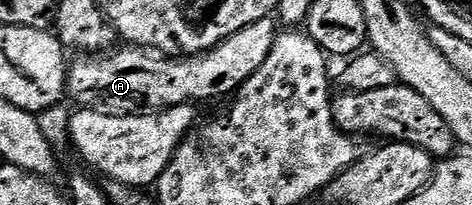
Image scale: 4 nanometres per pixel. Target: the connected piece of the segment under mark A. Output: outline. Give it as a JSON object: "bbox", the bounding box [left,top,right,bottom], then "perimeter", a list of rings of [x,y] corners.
{"bbox":[66,16,278,114],"perimeter":[[[269,16],[258,20],[254,24],[246,24],[246,28],[242,28],[238,32],[234,32],[234,36],[230,36],[226,41],[219,42],[218,45],[212,49],[207,50],[204,54],[194,54],[191,56],[157,56],[155,53],[149,52],[144,48],[124,48],[128,50],[120,50],[121,48],[113,49],[111,52],[101,53],[99,56],[80,56],[77,62],[73,61],[68,68],[68,89],[66,91],[69,99],[73,98],[80,108],[91,108],[93,110],[100,110],[104,114],[138,114],[141,112],[151,112],[153,110],[162,110],[166,106],[187,106],[189,104],[201,104],[200,102],[208,102],[211,98],[224,98],[235,95],[236,91],[240,89],[242,83],[250,80],[250,76],[254,76],[254,72],[258,68],[262,68],[262,64],[266,64],[266,56],[270,56],[270,48],[274,48],[274,40],[278,33],[278,22],[275,17]]]}

